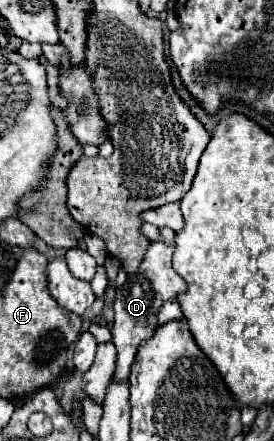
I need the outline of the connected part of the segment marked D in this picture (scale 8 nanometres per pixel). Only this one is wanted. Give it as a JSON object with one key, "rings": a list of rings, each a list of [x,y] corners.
{"rings":[[[160,228],[160,240],[152,242],[148,252],[144,254],[144,260],[138,268],[136,274],[128,276],[126,284],[118,288],[116,294],[116,304],[114,304],[114,326],[112,326],[112,342],[116,344],[118,350],[118,360],[116,360],[116,372],[112,376],[112,384],[116,382],[128,382],[130,368],[136,360],[136,352],[142,342],[152,338],[152,334],[158,328],[158,310],[164,302],[178,298],[186,290],[184,278],[176,274],[172,268],[172,254],[174,254],[174,236],[176,232],[170,228]]]}

